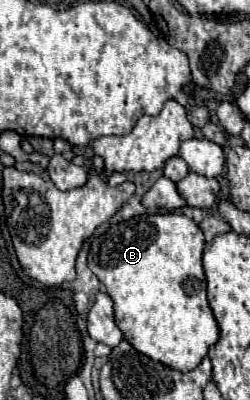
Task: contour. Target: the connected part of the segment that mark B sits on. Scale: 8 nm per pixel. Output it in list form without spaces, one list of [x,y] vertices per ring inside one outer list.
[[[142,214],[120,224],[112,224],[102,236],[94,238],[88,252],[88,266],[106,286],[114,302],[114,318],[124,338],[144,356],[174,370],[190,372],[218,342],[218,322],[206,300],[206,278],[202,270],[204,236],[202,230],[184,214]]]

